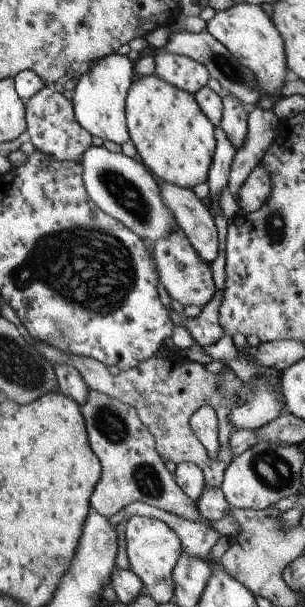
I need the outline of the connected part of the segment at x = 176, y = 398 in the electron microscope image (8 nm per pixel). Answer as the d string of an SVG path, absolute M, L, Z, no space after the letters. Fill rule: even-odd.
M34 339L33 347L52 365L64 363L75 368L88 389L107 394L124 404L133 406L142 424L154 437L154 448L161 459L171 460L175 465L181 462L191 462L200 468L206 484L211 487L220 486L224 469L234 458L229 449L229 436L234 430L227 416L240 403L235 397L222 397L217 392L217 386L221 381L219 374L210 374L204 370L203 365L192 362L174 366L167 361L165 354L159 353L139 362L134 368L120 371L116 376L112 376L106 369L106 365L96 359L76 356L36 339ZM204 405L212 408L218 420L219 447L217 455L213 457L208 456L208 452L194 436L189 425L190 416Z

